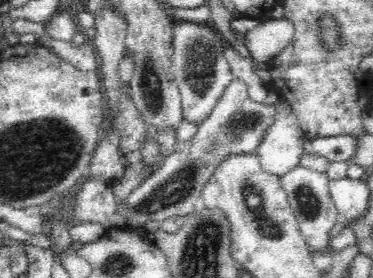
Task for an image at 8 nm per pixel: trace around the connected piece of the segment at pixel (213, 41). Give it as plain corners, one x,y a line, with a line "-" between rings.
178,21
174,29
171,50
173,82
179,87
184,119
199,125
210,116
225,87
234,81
231,67
221,54
221,44
228,39
219,30
196,22

